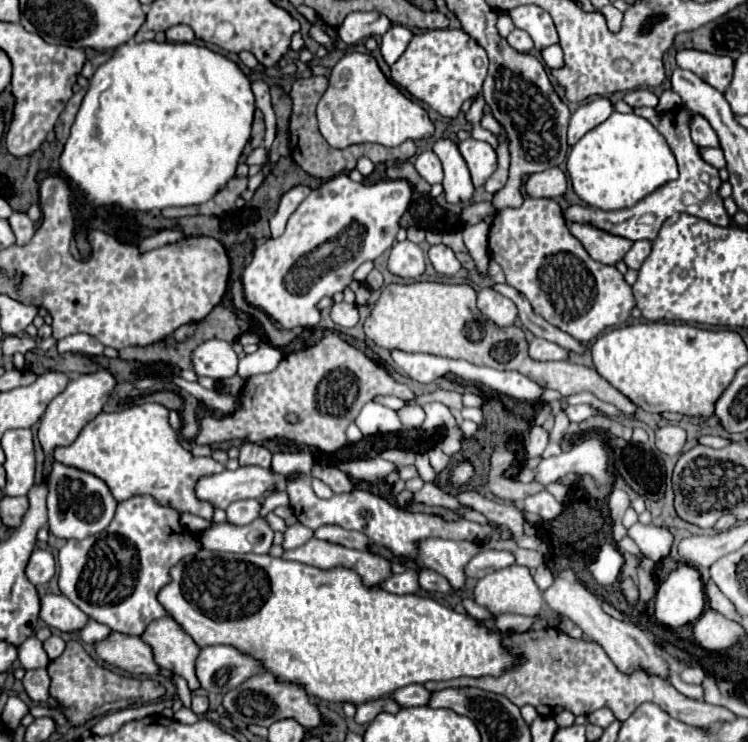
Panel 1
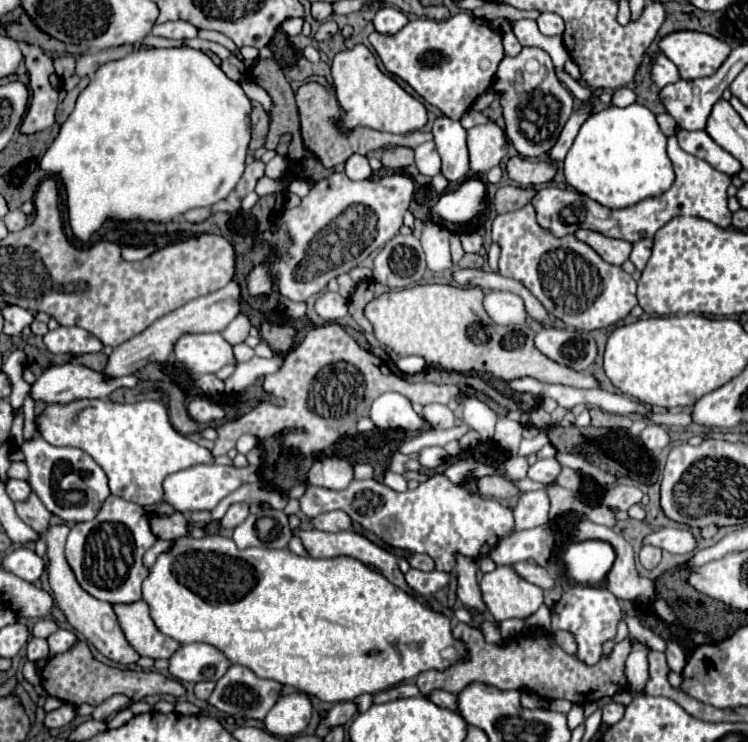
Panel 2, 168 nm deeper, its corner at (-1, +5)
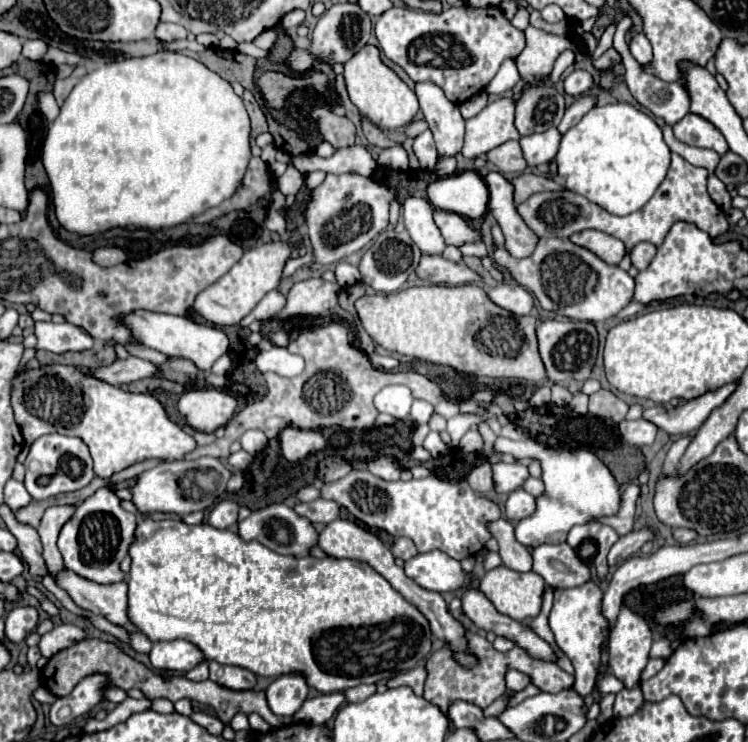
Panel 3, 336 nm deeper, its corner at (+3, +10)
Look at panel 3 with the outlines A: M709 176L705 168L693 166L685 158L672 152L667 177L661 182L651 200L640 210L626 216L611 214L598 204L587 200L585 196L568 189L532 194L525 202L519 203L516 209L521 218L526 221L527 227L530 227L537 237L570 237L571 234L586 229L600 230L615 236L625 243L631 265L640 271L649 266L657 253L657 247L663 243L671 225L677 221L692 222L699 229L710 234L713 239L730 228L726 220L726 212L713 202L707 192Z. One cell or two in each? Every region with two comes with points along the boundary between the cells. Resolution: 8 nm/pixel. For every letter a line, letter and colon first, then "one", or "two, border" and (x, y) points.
A: two, border (656, 247), (650, 241), (644, 240), (639, 241), (627, 252)

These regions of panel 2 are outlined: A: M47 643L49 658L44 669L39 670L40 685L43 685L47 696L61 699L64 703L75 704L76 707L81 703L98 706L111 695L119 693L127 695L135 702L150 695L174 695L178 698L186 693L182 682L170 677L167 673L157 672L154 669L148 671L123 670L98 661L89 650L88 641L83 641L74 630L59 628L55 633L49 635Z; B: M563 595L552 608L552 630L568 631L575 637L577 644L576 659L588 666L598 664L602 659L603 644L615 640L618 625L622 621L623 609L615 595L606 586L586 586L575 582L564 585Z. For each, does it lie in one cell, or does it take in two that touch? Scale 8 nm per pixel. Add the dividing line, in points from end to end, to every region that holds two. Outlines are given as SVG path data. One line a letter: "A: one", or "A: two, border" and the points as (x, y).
A: two, border (79, 637), (76, 643), (68, 650), (49, 658)
B: one

